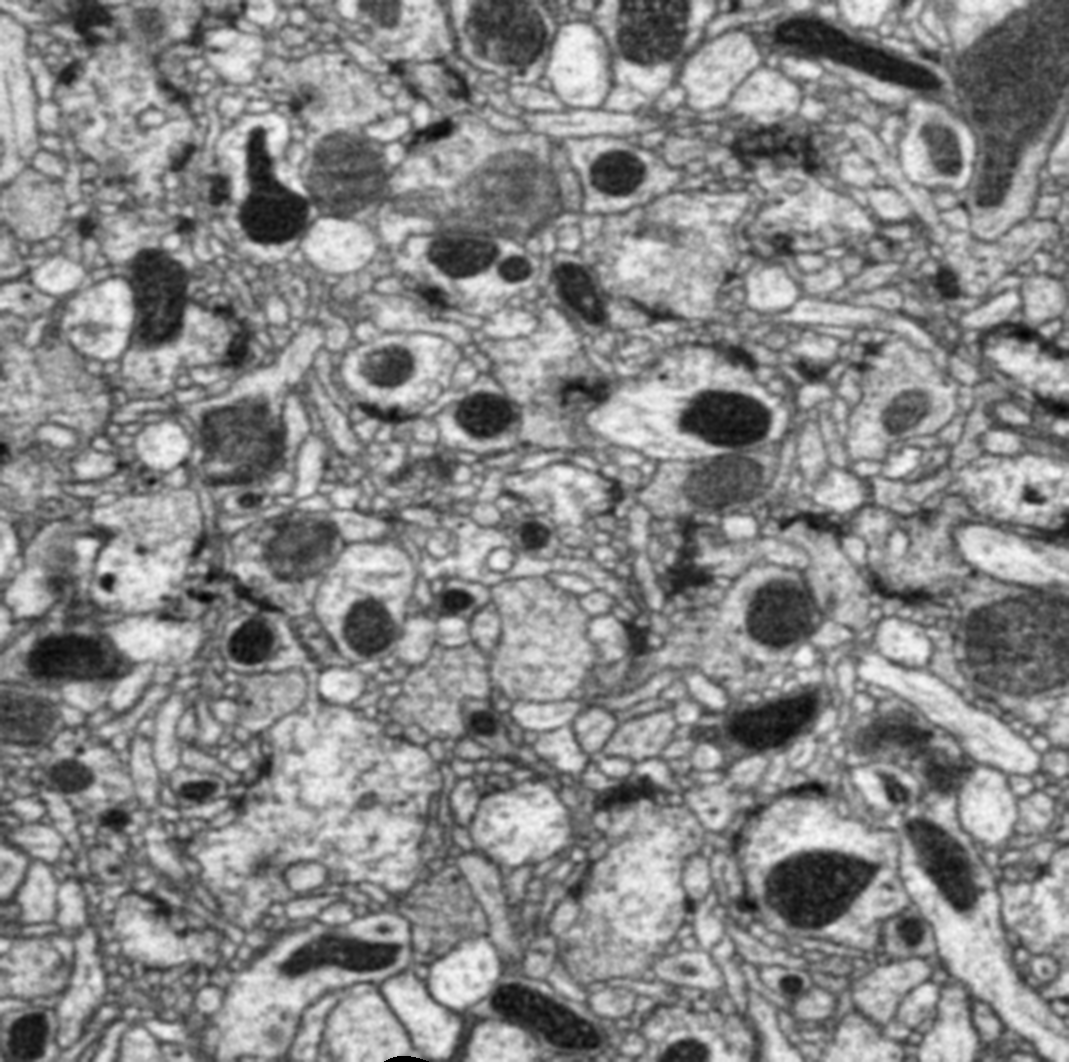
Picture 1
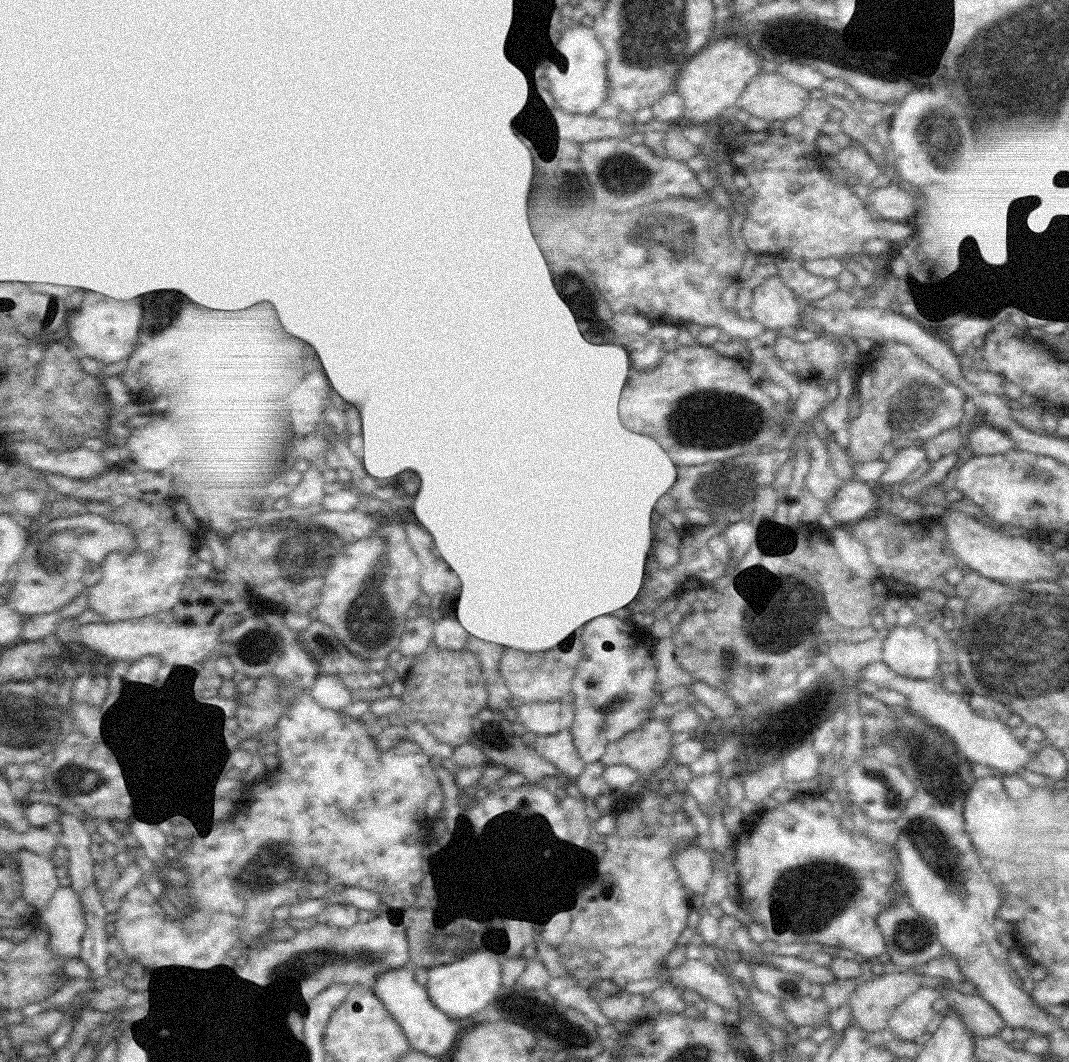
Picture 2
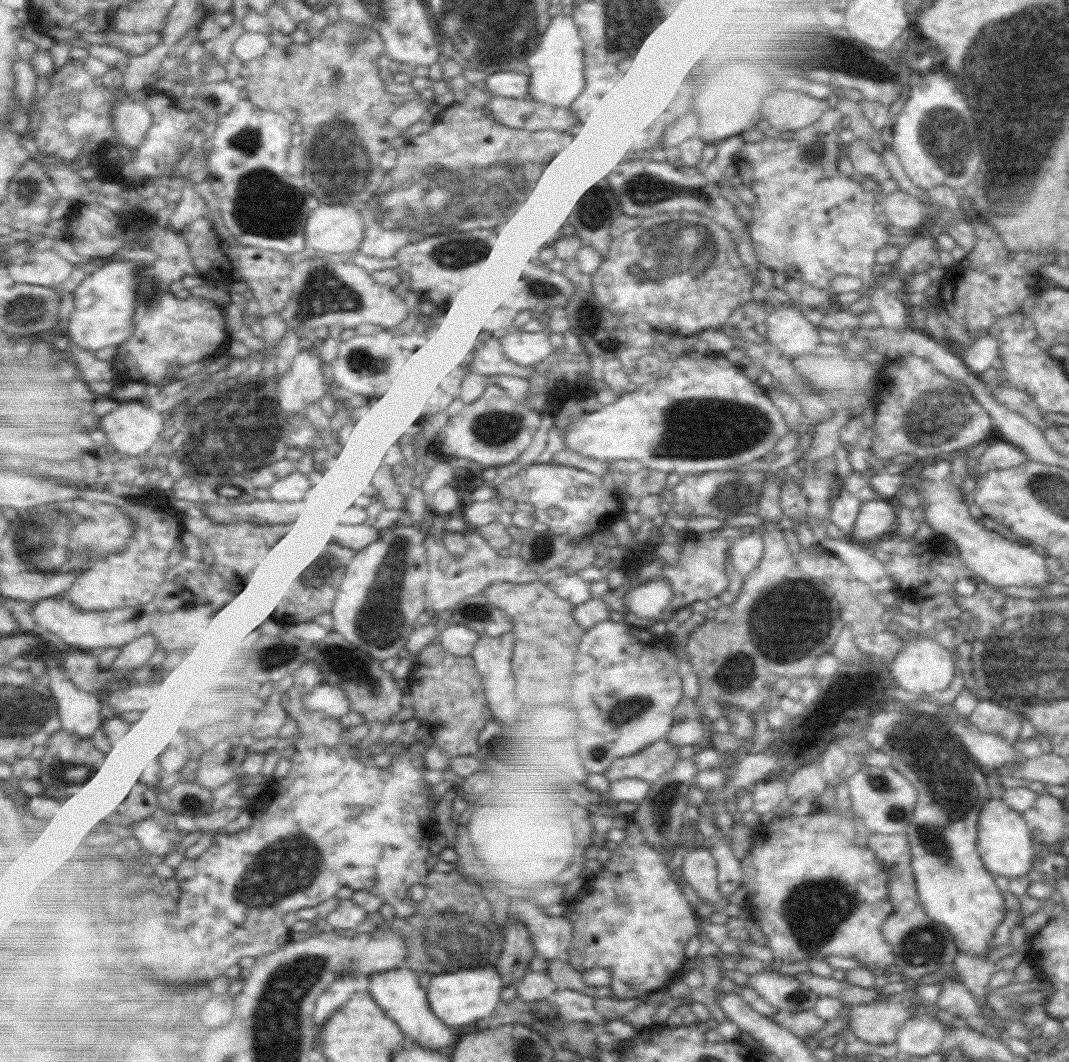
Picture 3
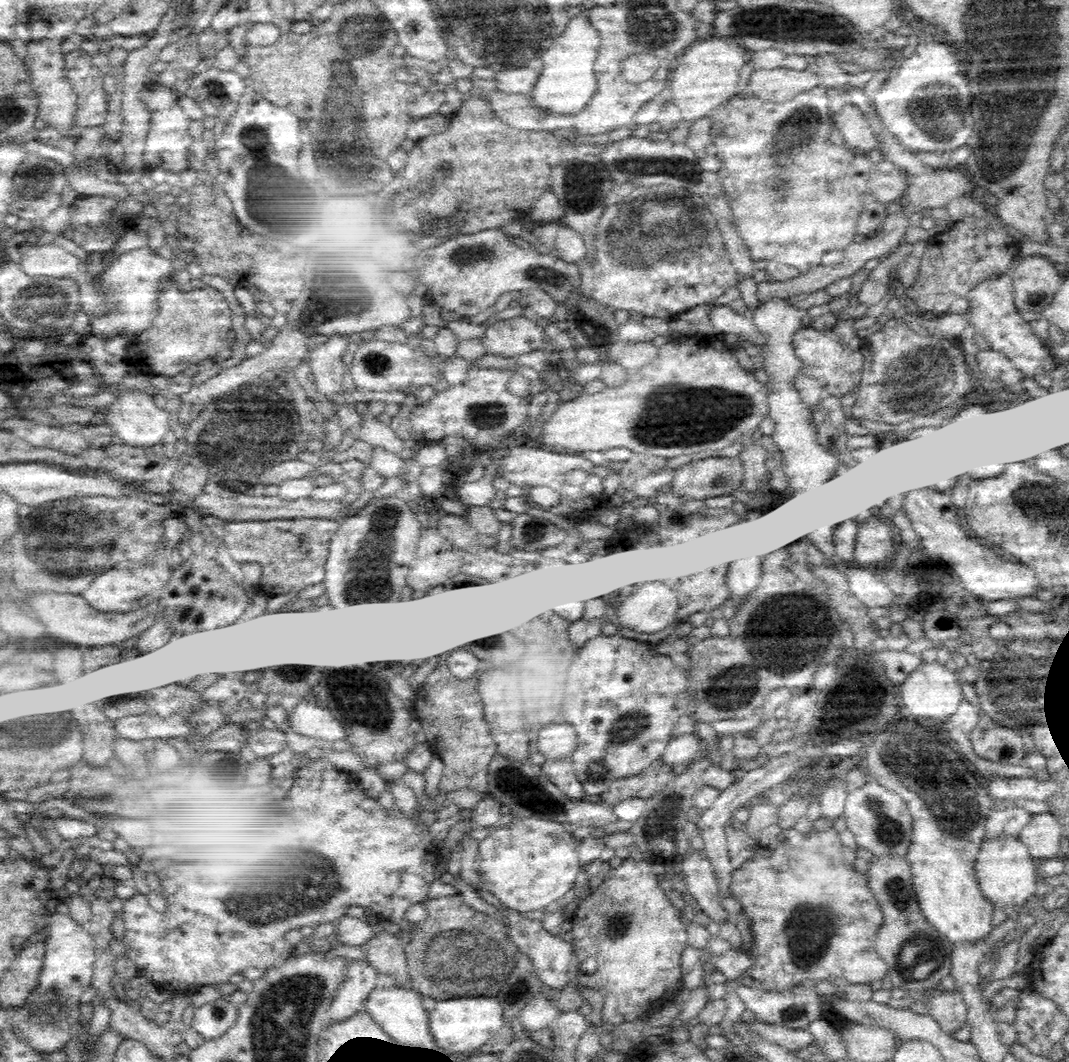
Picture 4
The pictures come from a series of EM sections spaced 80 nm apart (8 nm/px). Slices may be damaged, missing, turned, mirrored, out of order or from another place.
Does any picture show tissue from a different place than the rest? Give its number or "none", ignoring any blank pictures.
none

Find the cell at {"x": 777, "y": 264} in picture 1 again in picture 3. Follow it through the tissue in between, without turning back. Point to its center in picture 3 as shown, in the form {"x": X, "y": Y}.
{"x": 789, "y": 331}

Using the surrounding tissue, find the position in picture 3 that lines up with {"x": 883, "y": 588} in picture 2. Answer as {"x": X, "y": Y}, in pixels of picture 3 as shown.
{"x": 893, "y": 596}

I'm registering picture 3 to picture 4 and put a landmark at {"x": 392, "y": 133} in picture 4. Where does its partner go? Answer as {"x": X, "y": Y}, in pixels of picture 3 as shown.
{"x": 385, "y": 141}

